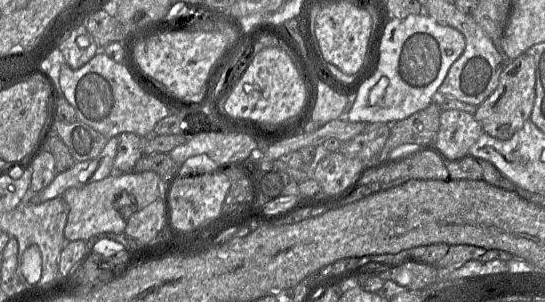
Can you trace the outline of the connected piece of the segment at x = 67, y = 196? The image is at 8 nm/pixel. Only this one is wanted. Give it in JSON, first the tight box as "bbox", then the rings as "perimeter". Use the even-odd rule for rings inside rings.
{"bbox":[62,171,162,242],"perimeter":[[[153,171],[112,173],[103,180],[92,182],[85,187],[68,188],[62,195],[69,206],[64,238],[67,242],[87,241],[100,233],[123,234],[129,218],[158,199],[161,191],[162,180]]]}

